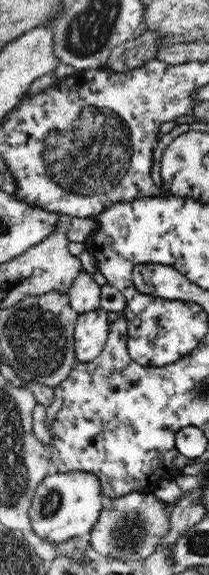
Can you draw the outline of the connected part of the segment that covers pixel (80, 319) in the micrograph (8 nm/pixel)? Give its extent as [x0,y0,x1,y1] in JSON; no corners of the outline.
[73,307,109,364]

